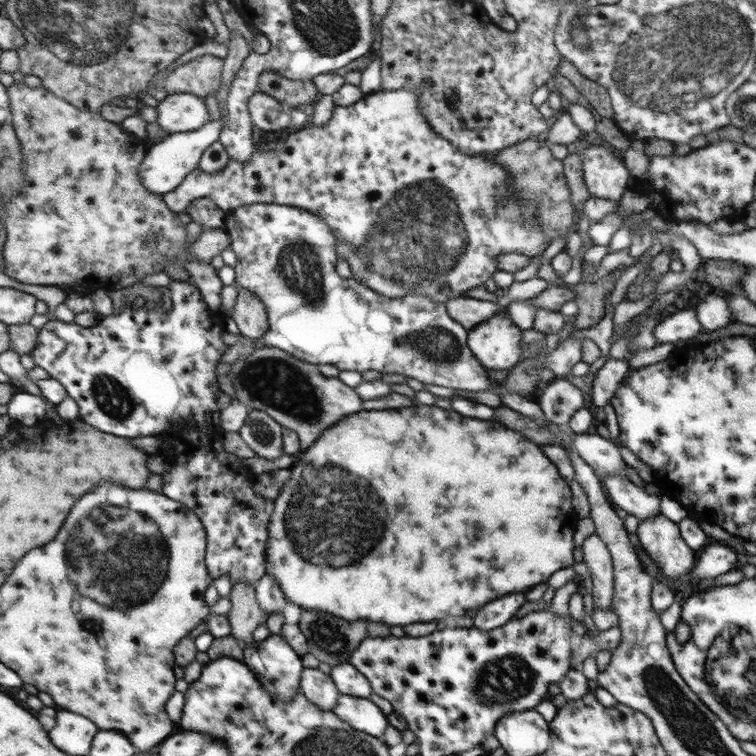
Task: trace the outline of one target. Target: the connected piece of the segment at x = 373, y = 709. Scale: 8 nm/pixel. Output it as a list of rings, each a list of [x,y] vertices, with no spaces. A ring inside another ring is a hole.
[[[341,694],[331,711],[356,730],[364,731],[374,737],[382,736],[388,726],[389,720],[386,720],[382,710],[368,698]]]

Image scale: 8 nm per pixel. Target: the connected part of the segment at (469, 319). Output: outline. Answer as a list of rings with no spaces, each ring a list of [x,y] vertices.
[[[463,296],[447,300],[446,306],[447,311],[454,317],[455,321],[466,327],[467,331],[470,332],[483,320],[496,315],[501,304]]]

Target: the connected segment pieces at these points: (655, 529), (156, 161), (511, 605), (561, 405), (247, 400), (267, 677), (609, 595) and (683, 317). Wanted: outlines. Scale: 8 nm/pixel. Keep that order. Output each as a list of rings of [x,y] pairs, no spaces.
[[[657,514],[640,520],[634,536],[666,576],[678,579],[692,570],[697,553],[680,536],[678,523]]]
[[[212,121],[200,130],[185,133],[172,133],[166,138],[159,140],[149,149],[144,159],[141,174],[144,186],[148,187],[154,194],[168,194],[178,190],[178,186],[184,184],[184,180],[196,169],[200,168],[203,156],[215,142],[221,140],[221,134],[227,121]]]
[[[517,592],[487,602],[482,608],[477,609],[473,626],[483,631],[498,629],[511,621],[526,601],[525,592]]]
[[[556,378],[549,382],[543,393],[537,395],[537,402],[547,421],[559,426],[568,426],[574,413],[589,406],[580,389],[580,383],[573,379]]]
[[[280,348],[254,349],[253,353],[244,355],[233,364],[229,377],[236,387],[237,395],[230,396],[224,391],[220,392],[218,402],[220,402],[222,410],[225,410],[233,400],[238,400],[244,403],[246,410],[257,409],[264,411],[284,428],[295,430],[298,433],[302,450],[307,449],[326,430],[342,420],[342,416],[346,417],[348,414],[360,412],[365,408],[363,400],[342,379],[326,377],[318,371],[318,365],[296,358],[295,355],[291,355],[288,351]]]
[[[271,634],[259,643],[249,643],[244,648],[243,661],[267,690],[285,702],[293,700],[301,688],[300,656],[282,634]]]
[[[596,534],[582,540],[582,545],[582,562],[586,563],[593,582],[593,600],[598,605],[598,610],[613,610],[614,577],[610,552]]]
[[[691,308],[661,318],[655,326],[653,335],[661,346],[668,346],[676,344],[679,340],[698,338],[704,331],[702,327],[697,319],[697,313]]]

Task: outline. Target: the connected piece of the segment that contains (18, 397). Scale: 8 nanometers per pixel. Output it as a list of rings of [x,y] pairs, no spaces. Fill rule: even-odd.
[[[16,391],[8,404],[9,416],[17,424],[32,427],[39,420],[46,418],[46,414],[48,414],[48,401],[47,397]]]

